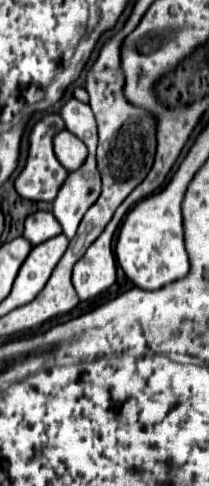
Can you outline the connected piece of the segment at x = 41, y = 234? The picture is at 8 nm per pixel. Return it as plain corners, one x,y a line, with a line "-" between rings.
36,211
26,217
22,237
26,241
30,241
32,247
36,247
60,233
62,233
62,229
50,211

